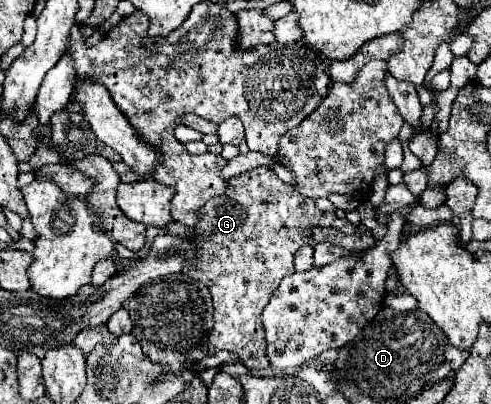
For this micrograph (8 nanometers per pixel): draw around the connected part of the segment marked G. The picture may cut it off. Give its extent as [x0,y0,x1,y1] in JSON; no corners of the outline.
[182,167,357,373]

